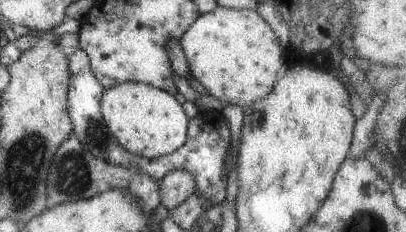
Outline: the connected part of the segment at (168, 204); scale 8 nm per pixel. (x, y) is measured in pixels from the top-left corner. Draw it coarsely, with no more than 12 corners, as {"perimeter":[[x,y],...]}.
{"perimeter":[[191,172],[159,179],[159,203],[170,212],[195,192]]}

